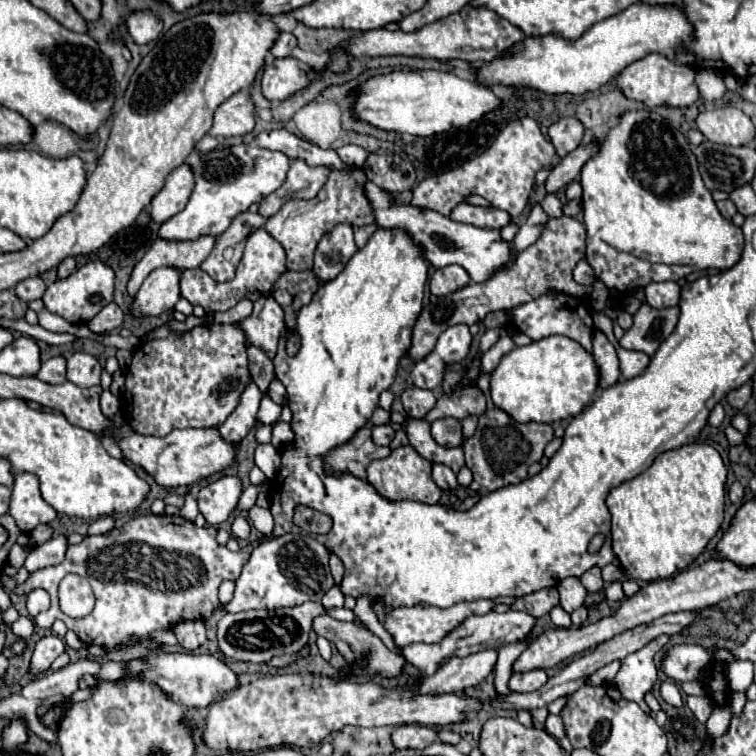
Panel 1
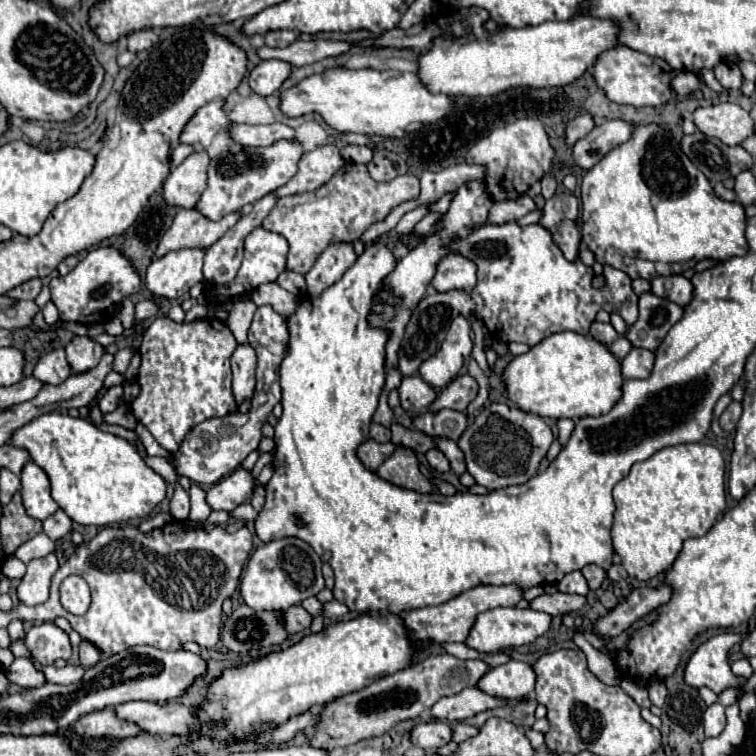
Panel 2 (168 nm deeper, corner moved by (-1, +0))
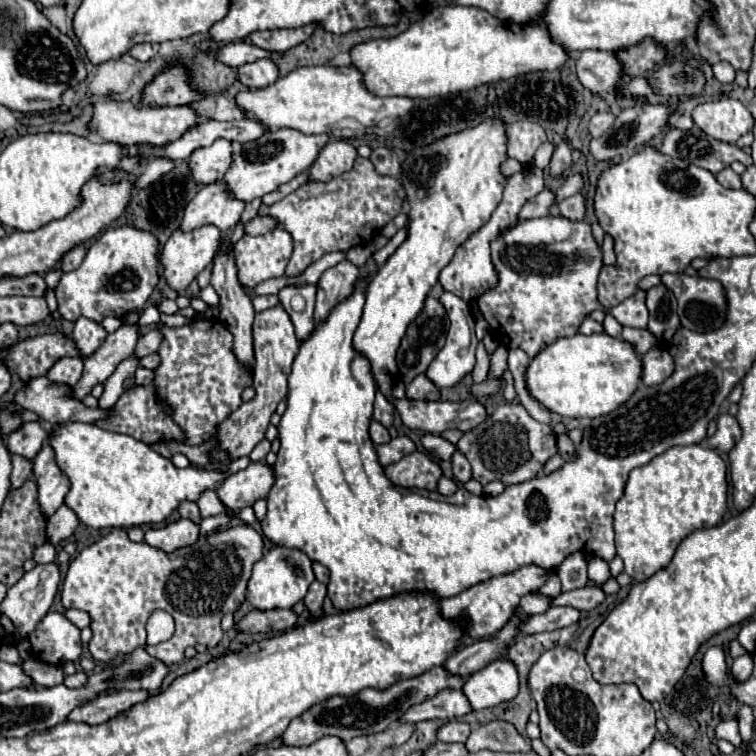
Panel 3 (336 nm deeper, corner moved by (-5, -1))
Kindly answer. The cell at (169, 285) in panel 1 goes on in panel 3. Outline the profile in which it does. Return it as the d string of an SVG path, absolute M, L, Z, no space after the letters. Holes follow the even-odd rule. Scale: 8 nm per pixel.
M214 226L198 228L194 232L186 232L186 234L176 230L174 236L170 236L170 240L164 244L164 250L162 250L162 256L160 256L166 284L176 292L184 292L192 284L192 280L206 266L212 264L212 260L216 256L216 250L220 246L220 238L222 238L222 232L218 232L218 228L214 228Z

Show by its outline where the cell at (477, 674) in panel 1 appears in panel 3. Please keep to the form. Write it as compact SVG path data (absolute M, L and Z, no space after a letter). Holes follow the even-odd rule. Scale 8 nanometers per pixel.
M434 666L434 668L426 670L420 676L402 678L402 680L394 682L386 690L366 688L366 690L358 692L356 696L350 696L350 698L334 696L334 698L330 698L330 700L326 700L322 704L316 704L310 710L306 710L302 716L294 718L290 722L290 726L286 728L286 732L282 734L282 740L288 746L308 746L308 744L320 740L322 736L338 736L344 742L348 742L348 740L352 740L356 736L370 736L370 734L376 734L376 732L382 732L382 730L390 728L390 724L398 724L402 720L404 712L410 706L422 704L424 700L436 696L438 692L442 692L446 688L462 690L466 680L468 680L468 676L452 674L444 666Z

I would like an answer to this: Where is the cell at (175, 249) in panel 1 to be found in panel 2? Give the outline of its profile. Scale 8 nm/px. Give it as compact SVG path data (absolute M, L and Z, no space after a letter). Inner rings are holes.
M180 207L172 227L162 237L158 251L154 259L166 255L168 251L178 251L184 247L204 247L208 249L212 243L216 243L236 221L240 219L240 213L228 213L218 221L206 219L202 213L198 213L196 207L184 209Z

